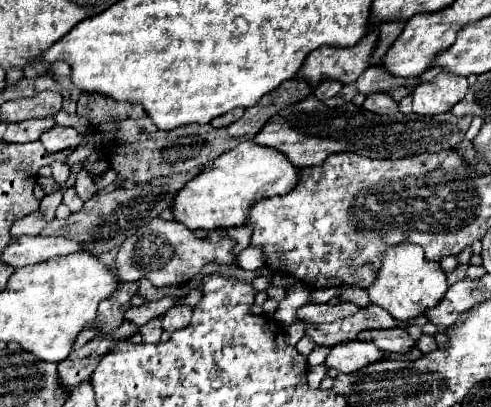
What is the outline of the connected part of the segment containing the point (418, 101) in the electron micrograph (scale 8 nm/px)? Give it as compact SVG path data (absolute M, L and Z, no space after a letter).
M440 73L430 83L420 83L414 91L414 113L436 115L450 111L468 91L466 77Z

